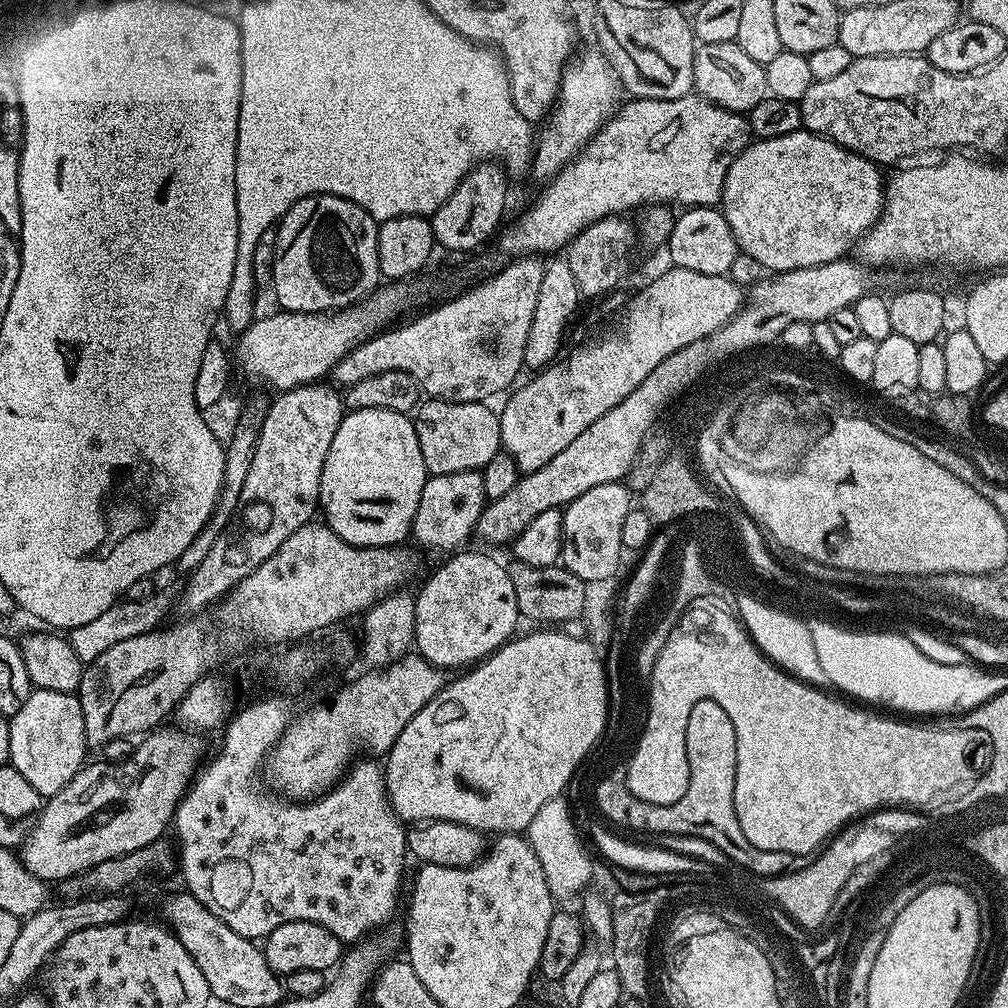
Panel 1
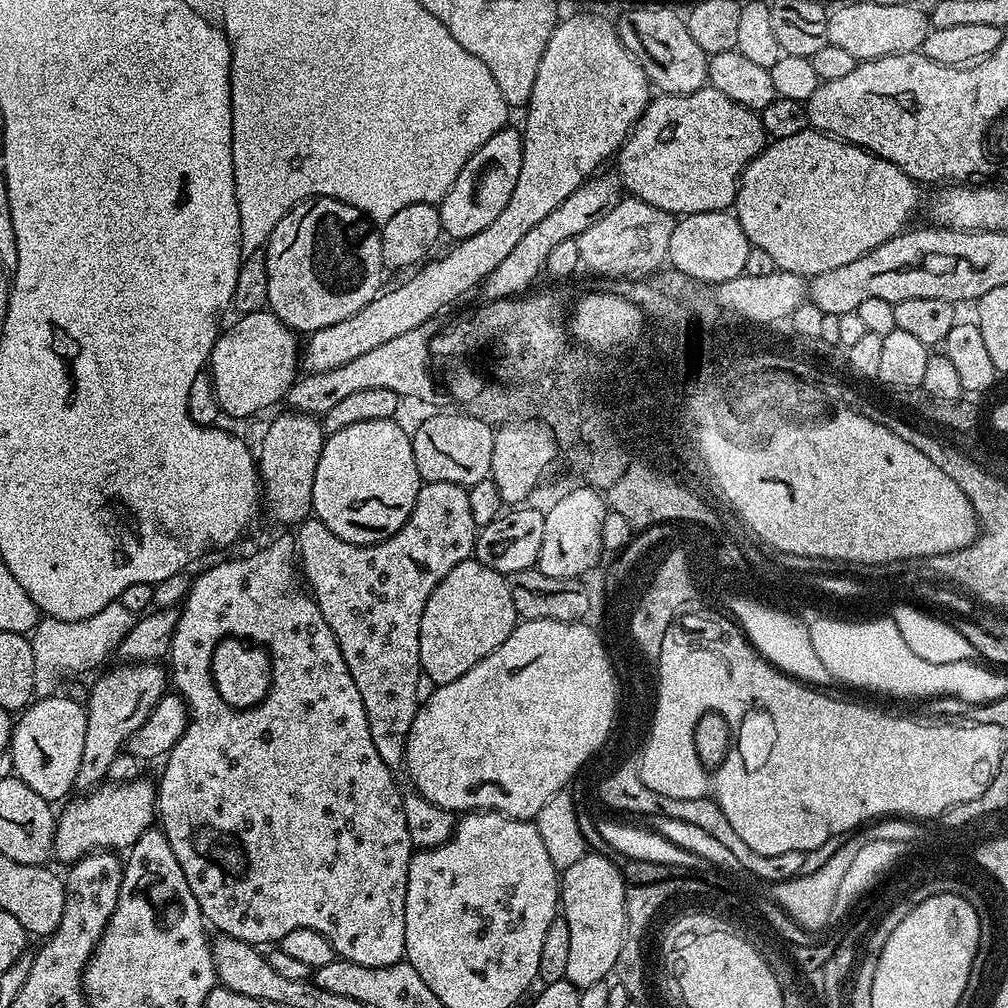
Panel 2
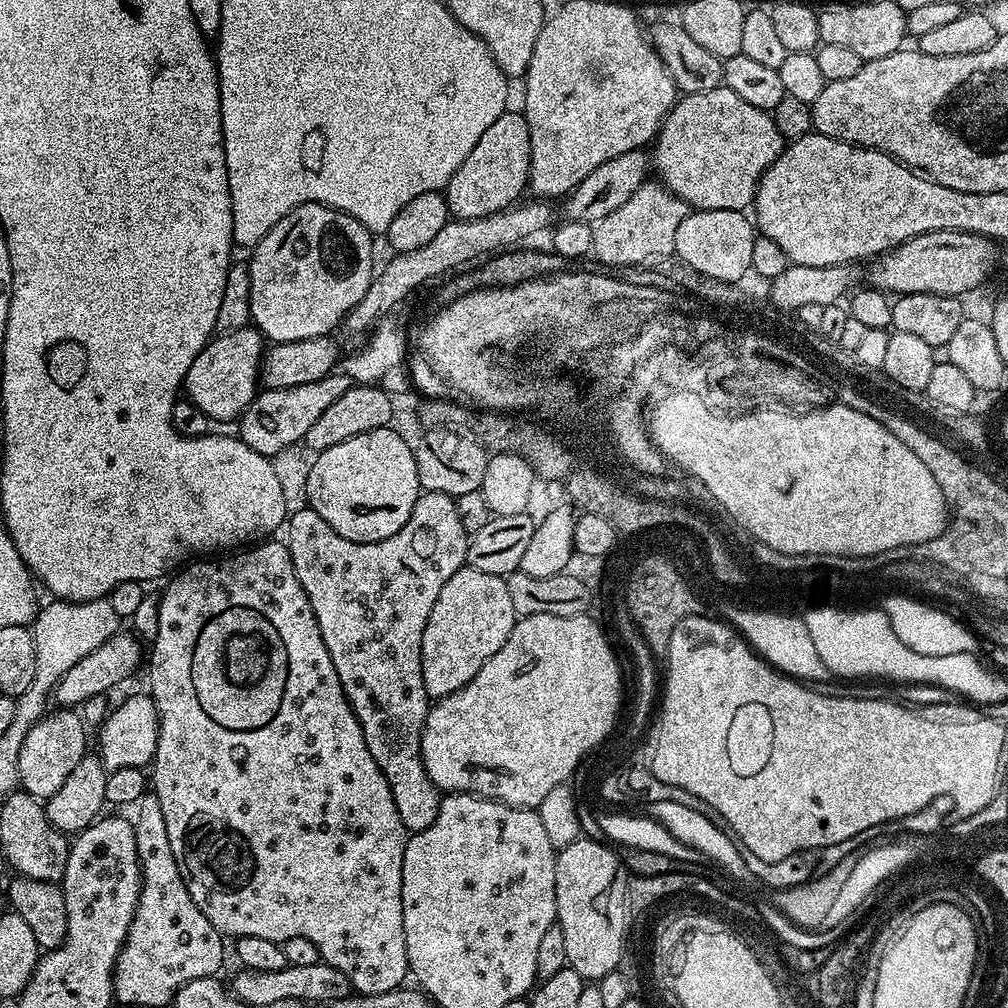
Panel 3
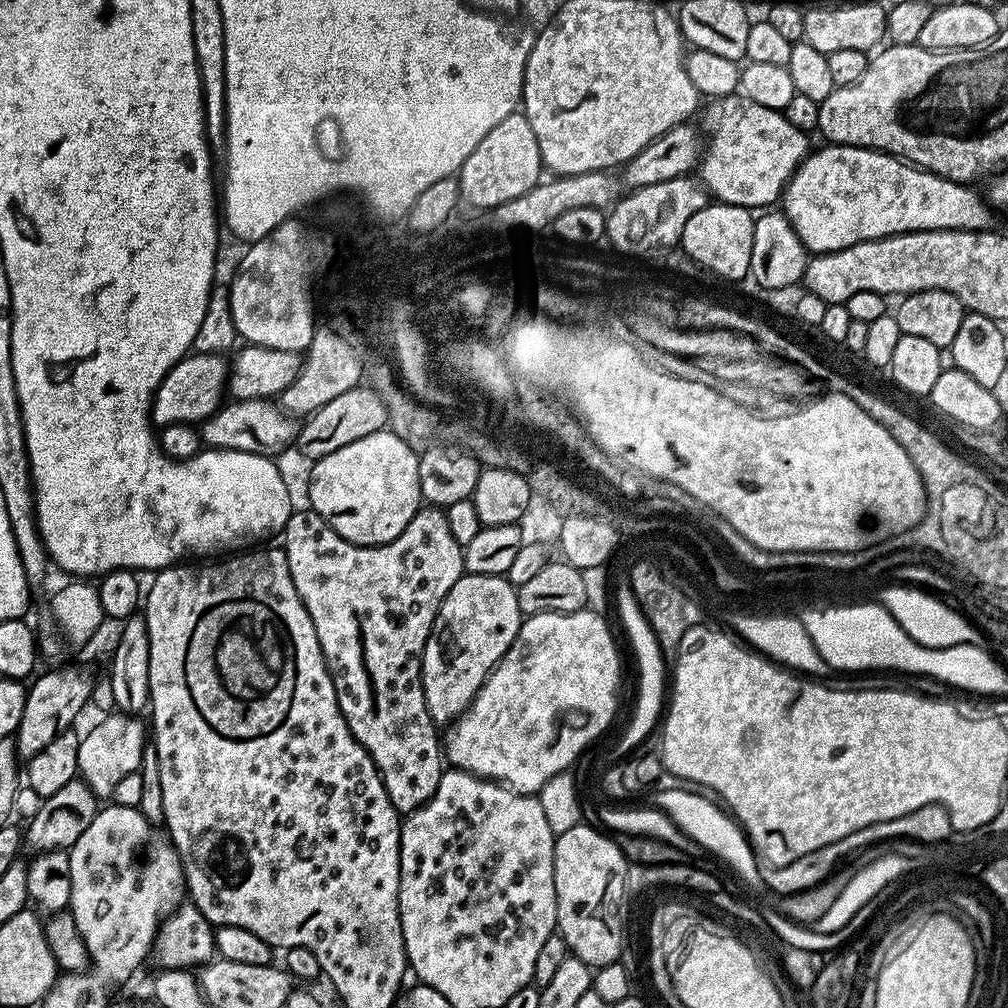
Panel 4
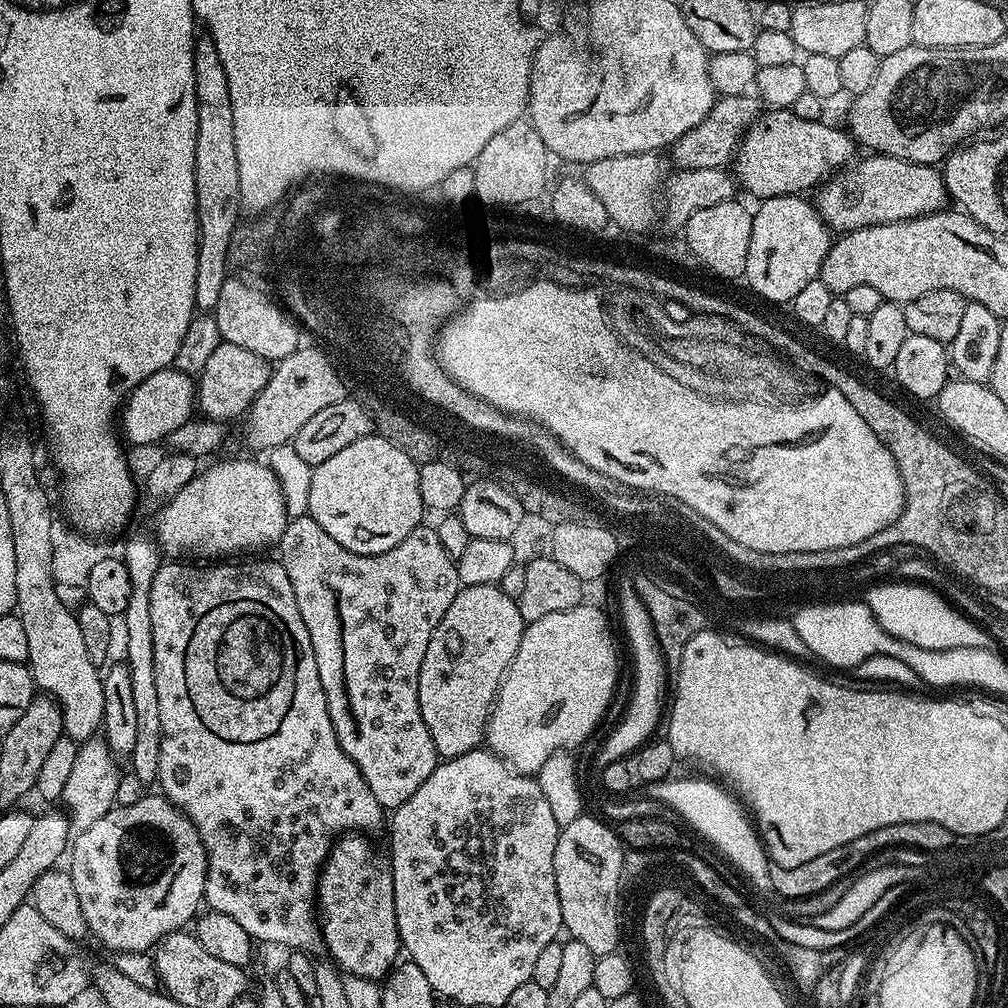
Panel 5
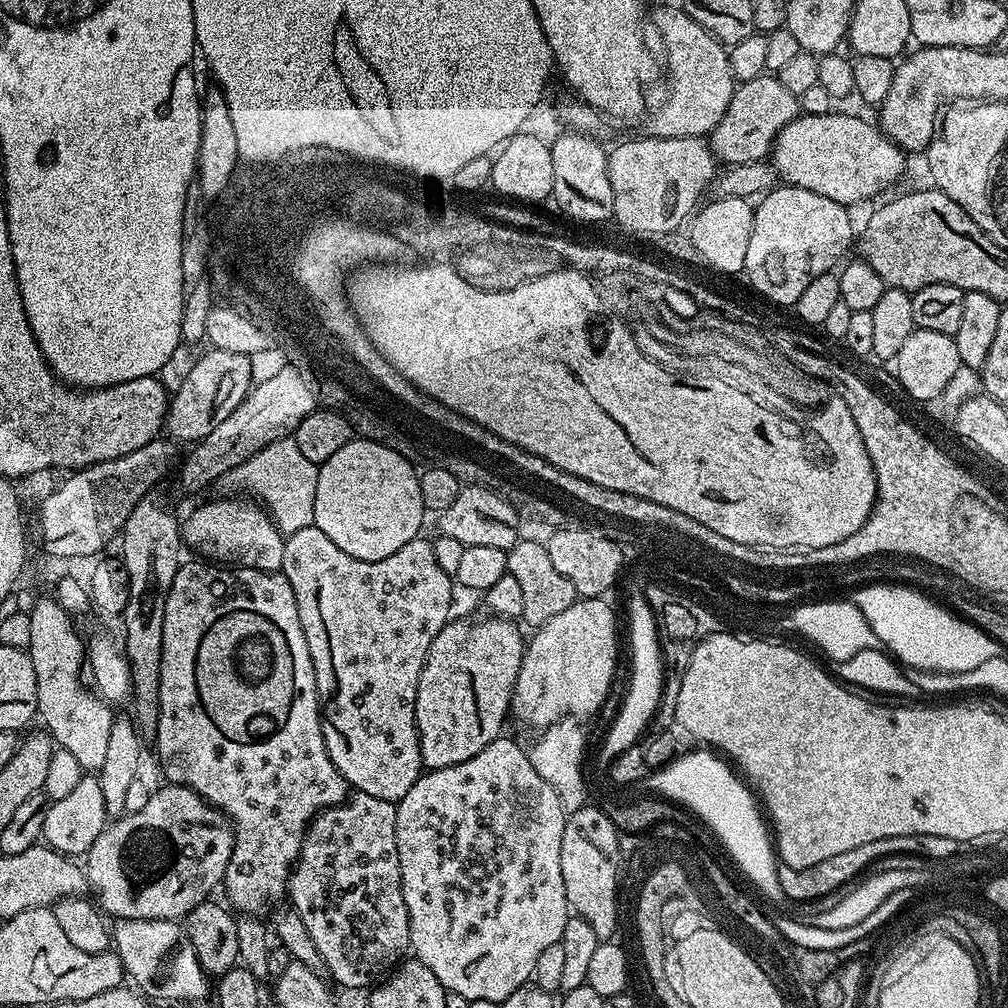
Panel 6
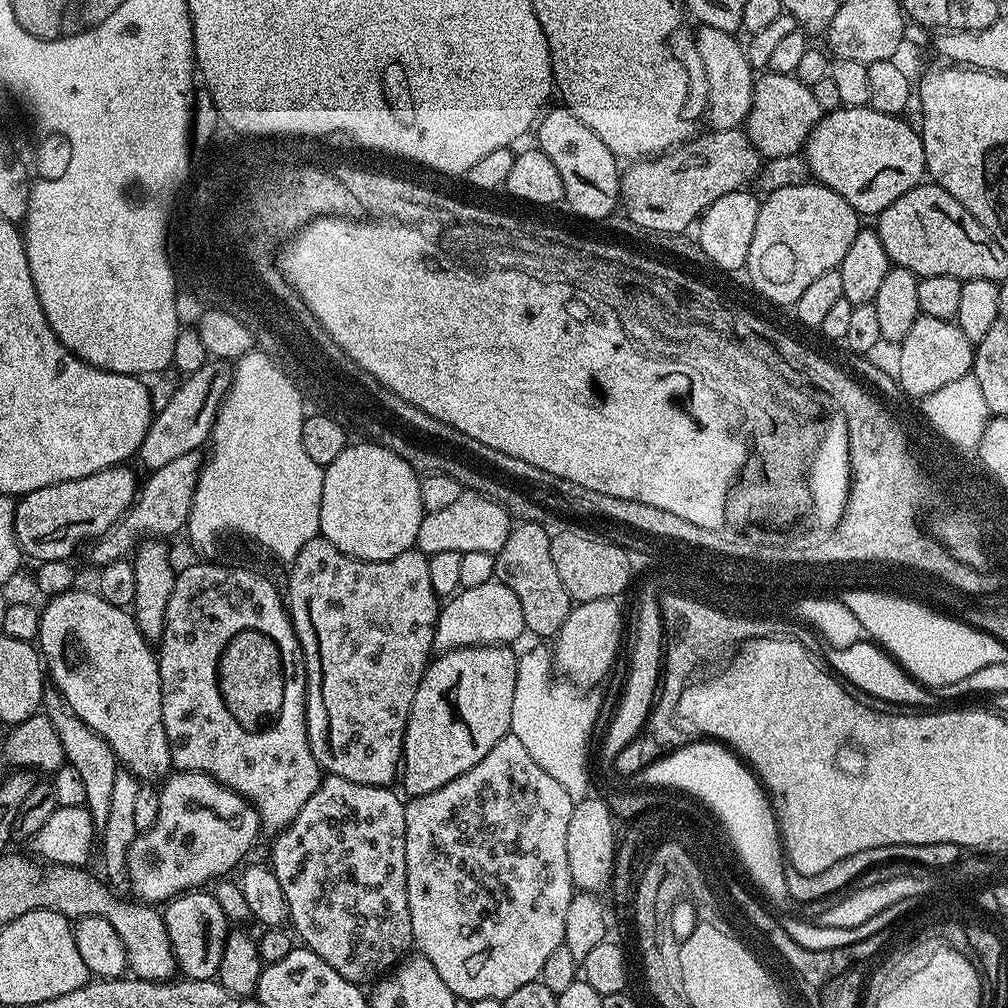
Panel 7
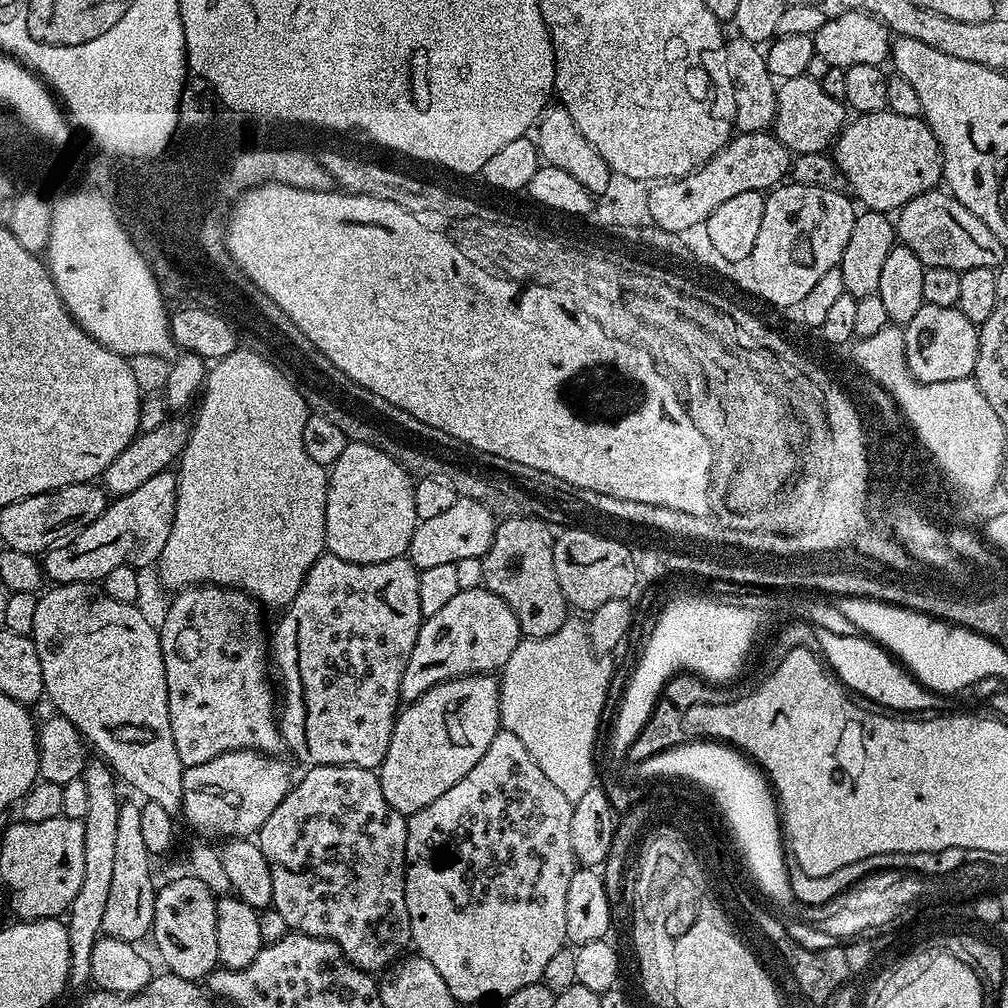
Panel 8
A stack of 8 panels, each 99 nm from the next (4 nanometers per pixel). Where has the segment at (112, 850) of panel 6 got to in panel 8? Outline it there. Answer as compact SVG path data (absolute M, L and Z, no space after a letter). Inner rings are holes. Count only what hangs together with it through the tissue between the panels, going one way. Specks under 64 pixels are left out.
M240 748L237 752L224 752L210 762L184 769L182 778L182 802L180 812L184 820L197 832L197 837L224 836L223 838L252 838L260 827L278 810L282 798L286 798L290 787L288 768L275 755L254 752L251 748Z

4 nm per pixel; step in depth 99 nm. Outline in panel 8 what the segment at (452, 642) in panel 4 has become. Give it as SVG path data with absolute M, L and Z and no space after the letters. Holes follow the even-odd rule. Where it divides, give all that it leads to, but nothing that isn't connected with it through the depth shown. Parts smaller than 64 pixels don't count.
M495 675L459 676L426 690L396 717L386 758L378 769L386 802L406 818L430 806L482 762L482 754L500 731L500 681Z

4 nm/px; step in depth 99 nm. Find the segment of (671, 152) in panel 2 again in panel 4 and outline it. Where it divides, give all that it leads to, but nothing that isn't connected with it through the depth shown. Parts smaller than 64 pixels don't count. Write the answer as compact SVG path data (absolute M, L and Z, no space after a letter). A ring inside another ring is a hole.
M733 94L713 99L712 104L704 112L705 133L712 132L712 137L707 137L706 147L703 149L698 165L698 180L706 189L713 201L742 206L749 210L764 210L781 199L784 189L788 187L796 167L808 157L810 151L809 133L798 130L786 122L783 111L770 106L758 106L758 102L750 102L743 95Z

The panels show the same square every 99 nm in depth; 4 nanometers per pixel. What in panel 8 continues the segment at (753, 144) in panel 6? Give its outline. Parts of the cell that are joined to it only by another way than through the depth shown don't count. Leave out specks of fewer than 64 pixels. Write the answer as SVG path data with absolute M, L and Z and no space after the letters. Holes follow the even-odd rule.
M806 74L783 81L776 89L774 135L796 156L828 152L835 145L849 116L844 100L830 98L830 94L822 90L820 81L811 80Z

